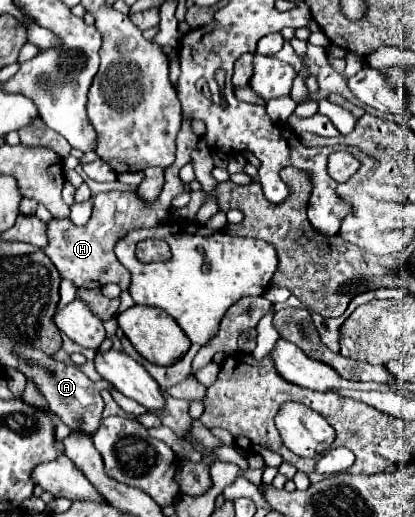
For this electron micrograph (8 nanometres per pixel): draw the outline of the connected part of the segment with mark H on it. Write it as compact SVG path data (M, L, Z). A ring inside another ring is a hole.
M176 151L176 161L164 171L166 183L156 203L142 201L134 191L128 193L110 191L110 193L98 193L94 197L94 213L88 219L88 223L82 227L72 225L70 219L48 221L48 247L42 251L56 265L62 279L72 279L76 287L84 287L84 289L104 287L108 283L118 283L122 289L128 289L130 271L114 255L114 245L122 239L124 233L128 233L134 227L154 227L170 221L170 213L168 213L170 199L182 193L182 181L178 181L178 157L188 157L188 155Z

